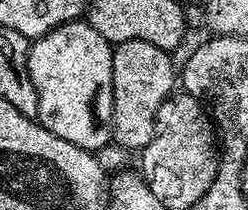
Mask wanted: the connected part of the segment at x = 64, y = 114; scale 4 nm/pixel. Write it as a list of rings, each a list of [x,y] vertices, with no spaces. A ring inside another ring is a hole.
[[[86,19],[58,25],[44,37],[34,38],[27,51],[27,66],[39,100],[38,122],[53,135],[69,139],[82,149],[98,151],[112,144],[111,120],[113,119],[113,45],[101,36]]]

